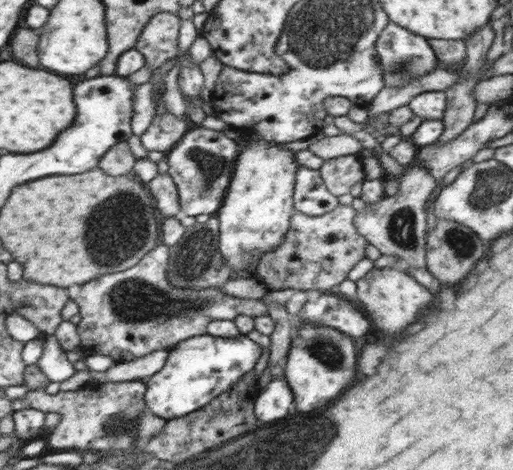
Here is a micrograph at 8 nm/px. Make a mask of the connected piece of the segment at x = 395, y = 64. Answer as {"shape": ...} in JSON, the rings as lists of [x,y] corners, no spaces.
{"shape":[[[387,23],[386,25],[387,32],[383,32],[383,36],[378,36],[376,46],[379,66],[383,72],[384,86],[405,86],[409,80],[423,76],[429,70],[433,70],[435,66],[441,65],[425,38],[413,34],[395,23]]]}

